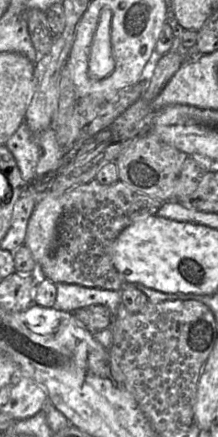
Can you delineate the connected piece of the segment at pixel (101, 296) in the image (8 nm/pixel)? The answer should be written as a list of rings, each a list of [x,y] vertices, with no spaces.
[[[55,283],[57,296],[53,308],[62,311],[73,311],[90,305],[105,305],[111,311],[111,323],[115,321],[121,291],[86,287],[72,283]]]

